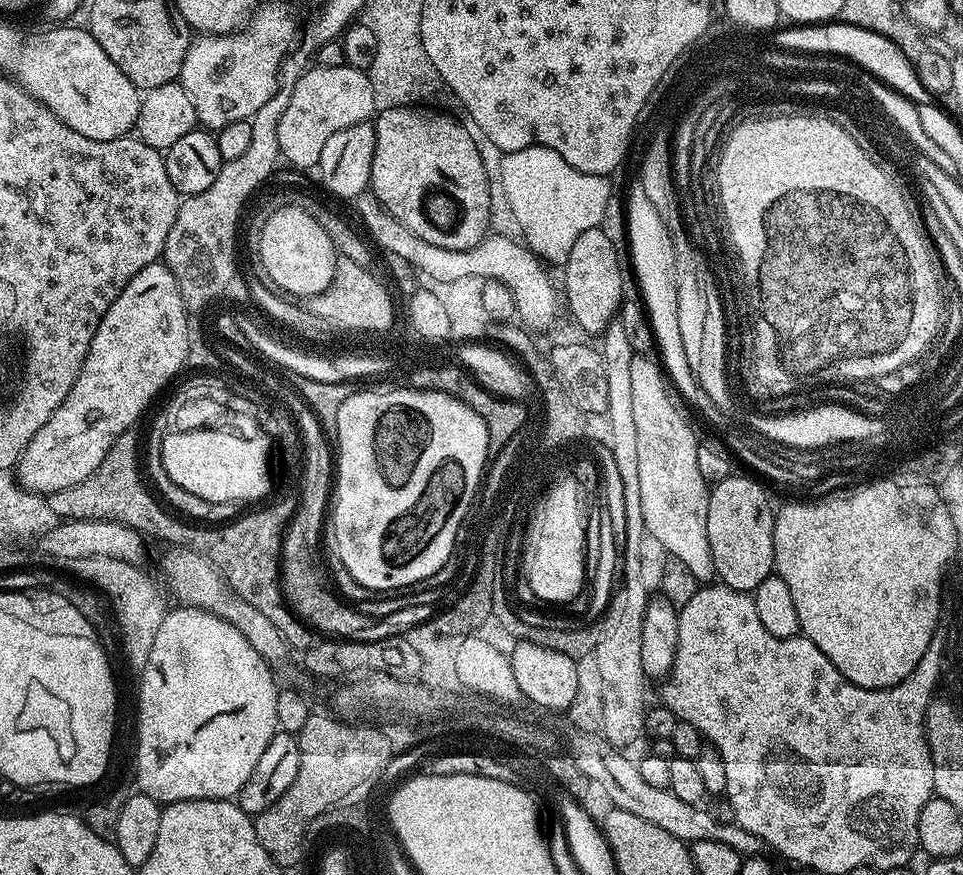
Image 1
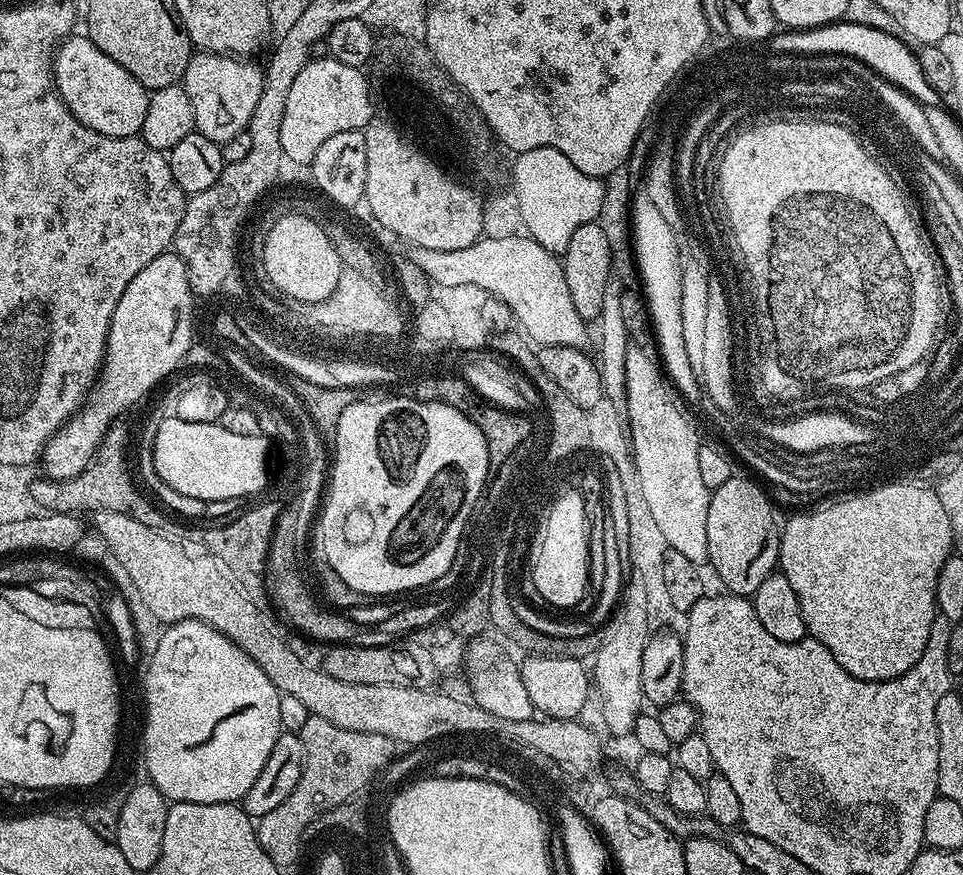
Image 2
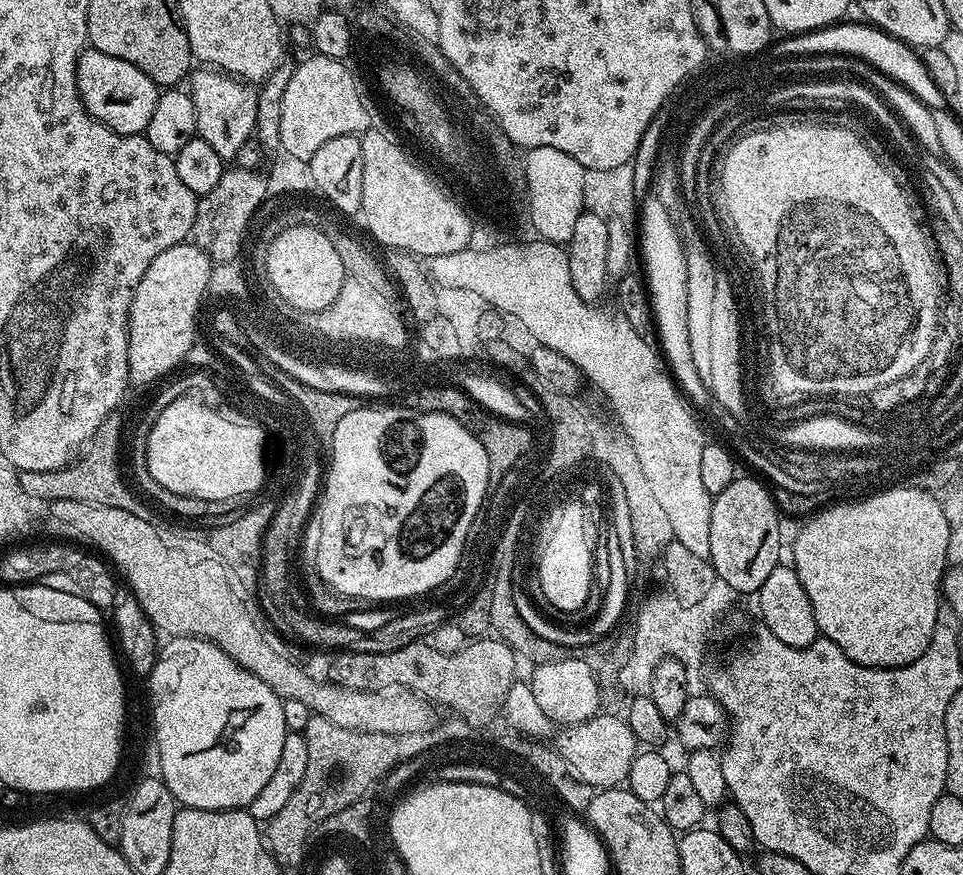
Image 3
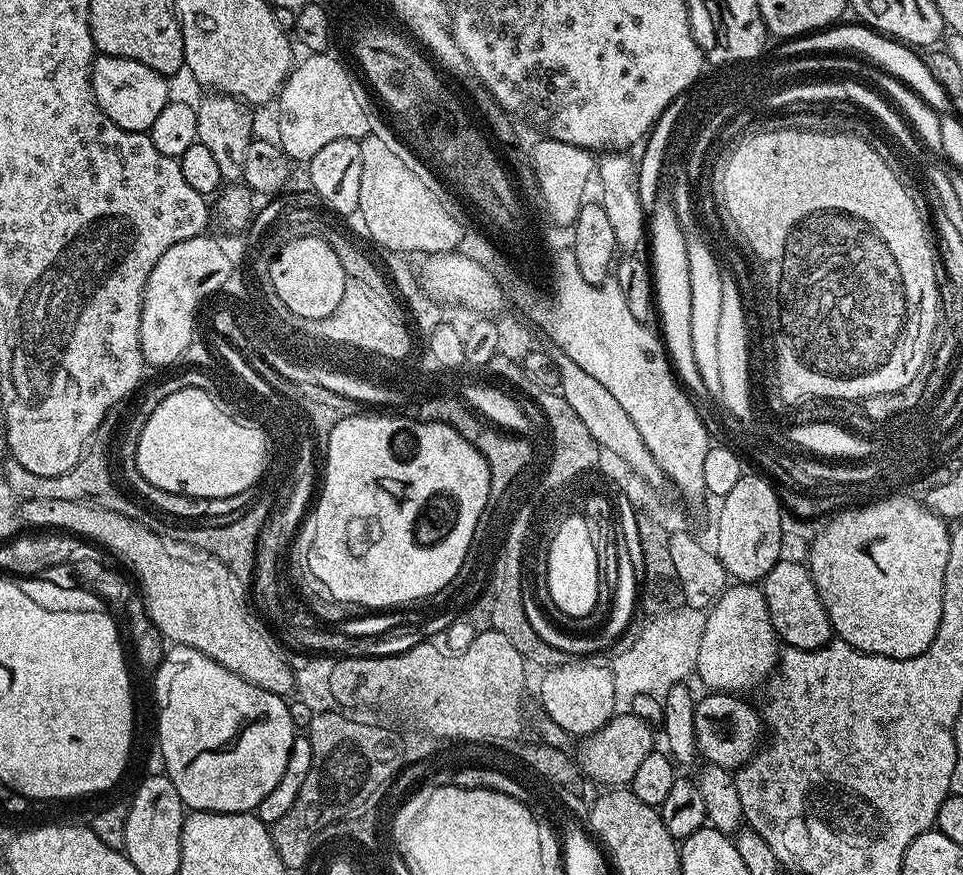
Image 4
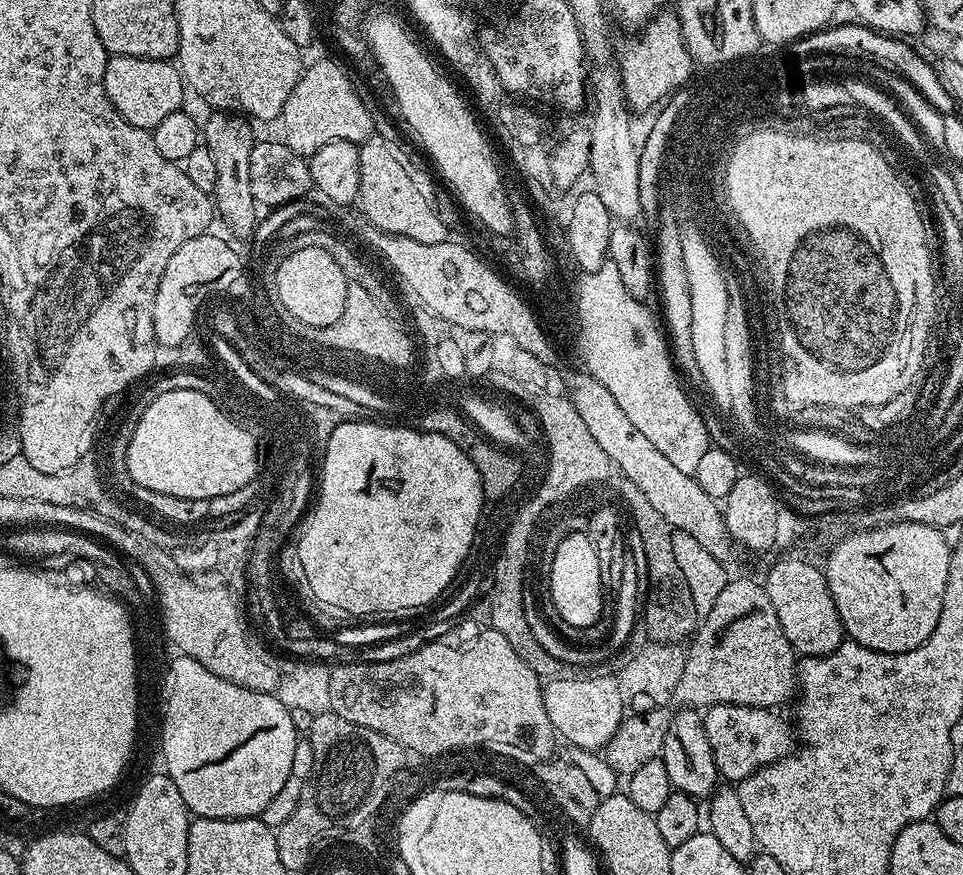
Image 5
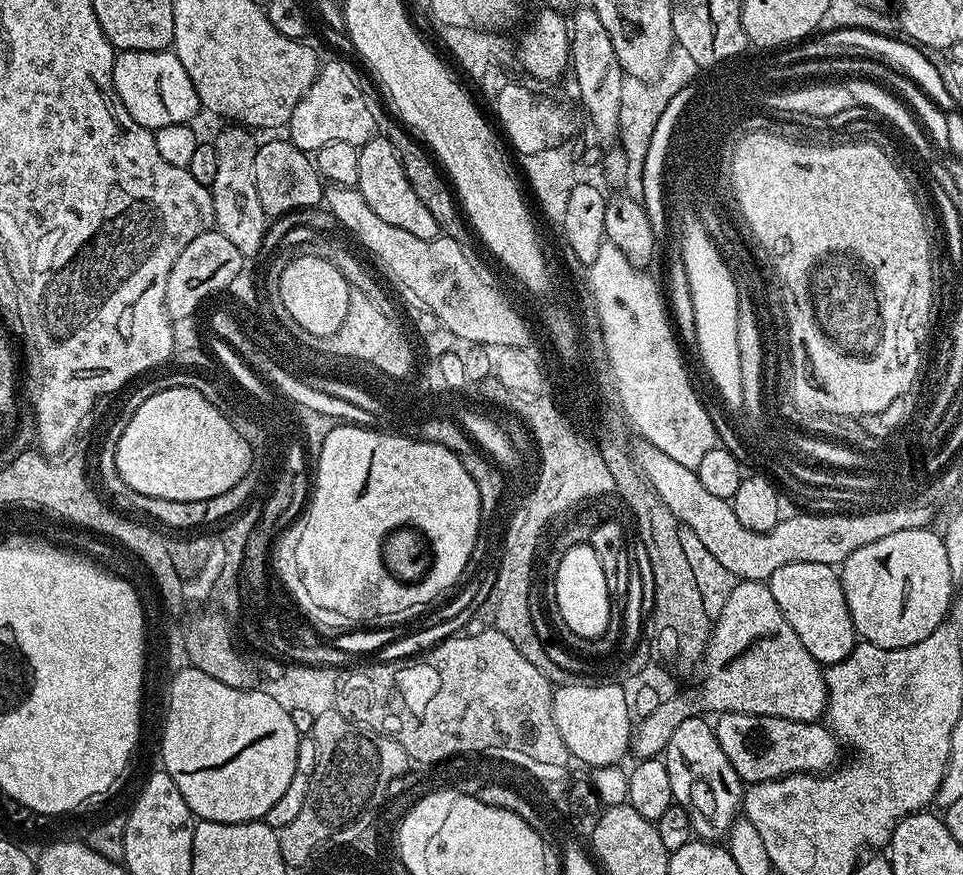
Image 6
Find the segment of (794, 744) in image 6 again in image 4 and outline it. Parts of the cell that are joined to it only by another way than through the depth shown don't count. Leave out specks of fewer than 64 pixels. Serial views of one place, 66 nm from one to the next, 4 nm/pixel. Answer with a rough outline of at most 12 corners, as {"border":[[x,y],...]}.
{"border":[[736,694],[694,710],[697,753],[738,770],[762,744],[762,720]]}

